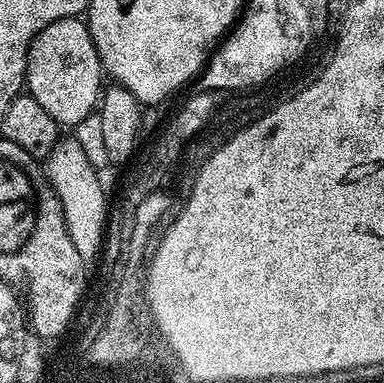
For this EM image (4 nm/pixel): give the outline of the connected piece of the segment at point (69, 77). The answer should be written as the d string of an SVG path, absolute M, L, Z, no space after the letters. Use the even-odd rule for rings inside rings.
M70 16L49 22L33 38L27 51L26 91L59 126L74 126L96 111L105 84L103 64L86 23ZM104 80L104 81L103 81Z

